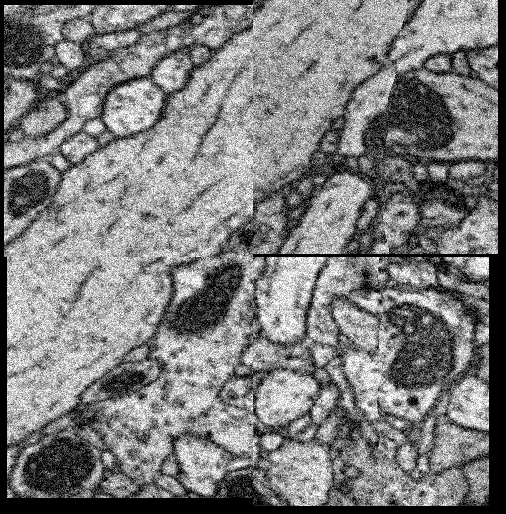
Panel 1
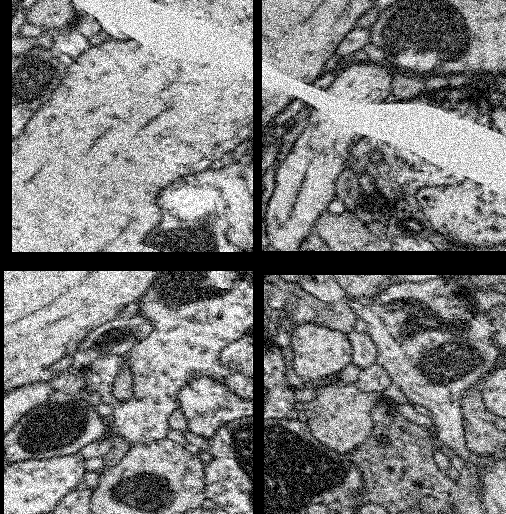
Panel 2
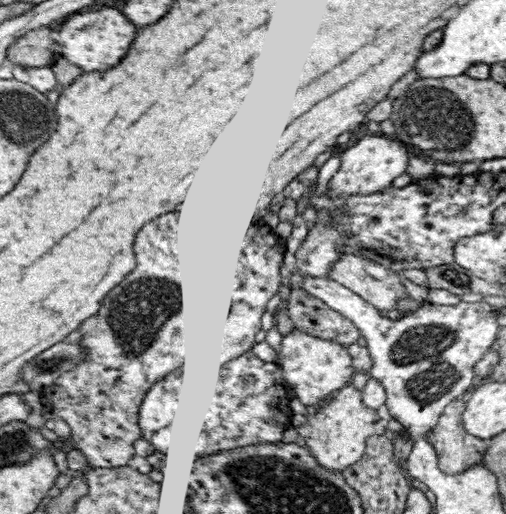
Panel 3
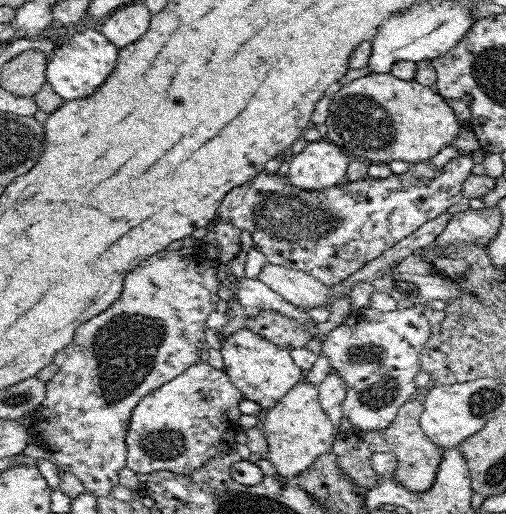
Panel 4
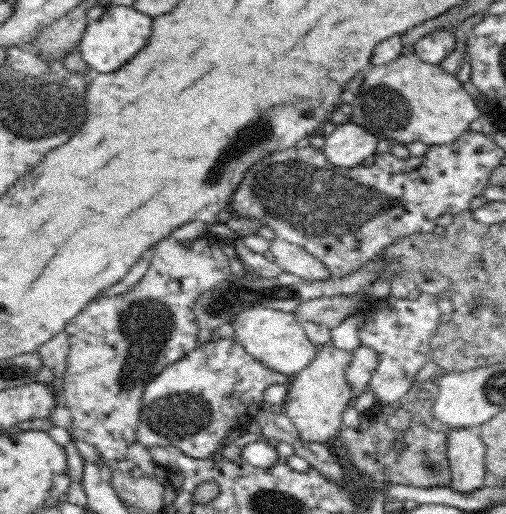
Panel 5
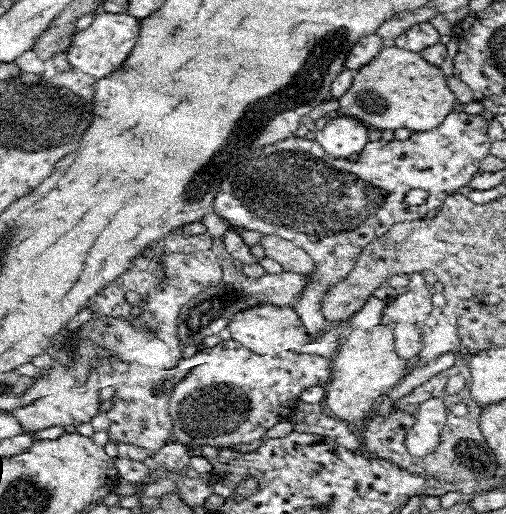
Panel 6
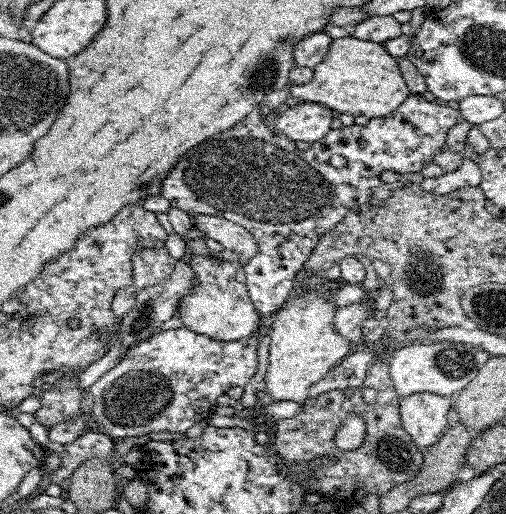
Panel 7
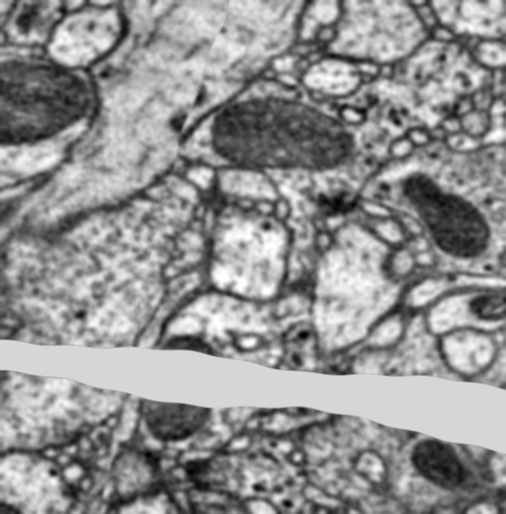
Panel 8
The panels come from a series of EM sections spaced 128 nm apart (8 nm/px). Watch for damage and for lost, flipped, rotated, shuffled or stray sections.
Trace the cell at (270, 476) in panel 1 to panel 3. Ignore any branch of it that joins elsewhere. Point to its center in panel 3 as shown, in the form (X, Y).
(339, 436)

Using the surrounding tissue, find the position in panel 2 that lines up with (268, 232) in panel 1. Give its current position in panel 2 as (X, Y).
(269, 149)

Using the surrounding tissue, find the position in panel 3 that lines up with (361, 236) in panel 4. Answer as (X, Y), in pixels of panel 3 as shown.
(423, 229)

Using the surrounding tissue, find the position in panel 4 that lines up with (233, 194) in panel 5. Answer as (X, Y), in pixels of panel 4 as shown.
(209, 215)

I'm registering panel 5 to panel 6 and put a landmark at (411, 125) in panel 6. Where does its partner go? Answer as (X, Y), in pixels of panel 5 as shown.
(420, 134)

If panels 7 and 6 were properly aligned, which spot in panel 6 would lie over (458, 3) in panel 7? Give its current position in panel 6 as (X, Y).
(495, 10)

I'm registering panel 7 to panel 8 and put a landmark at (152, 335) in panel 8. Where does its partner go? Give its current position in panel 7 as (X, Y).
(109, 365)

